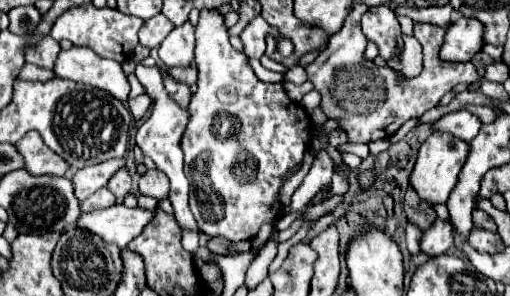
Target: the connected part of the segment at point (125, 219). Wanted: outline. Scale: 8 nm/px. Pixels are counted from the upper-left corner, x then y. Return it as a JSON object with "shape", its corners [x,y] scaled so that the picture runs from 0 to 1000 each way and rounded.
{"shape":[[[224,693],[204,713],[165,720],[149,760],[169,767],[196,794],[212,821],[227,821],[235,841],[251,834],[251,821],[271,801],[282,767],[302,740],[306,713],[290,713],[278,699],[251,706],[247,693]]]}

